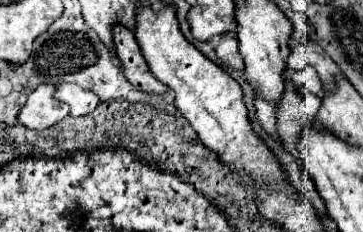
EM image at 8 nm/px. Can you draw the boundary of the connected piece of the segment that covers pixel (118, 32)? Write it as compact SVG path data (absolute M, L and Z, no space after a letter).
M120 23L112 25L112 41L114 41L114 49L116 49L116 57L120 61L120 67L126 75L126 79L136 89L144 89L148 93L166 91L166 87L150 73L150 69L140 53L140 47L136 45L136 37L130 29L126 29Z

